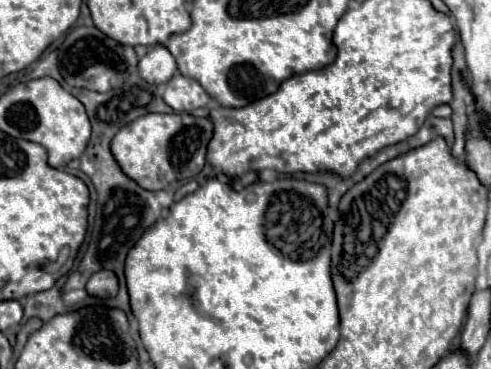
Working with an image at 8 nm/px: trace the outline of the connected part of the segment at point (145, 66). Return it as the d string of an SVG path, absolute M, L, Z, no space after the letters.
M164 46L148 50L148 54L140 58L138 64L138 74L148 80L148 84L166 84L176 74L176 70L176 60Z

